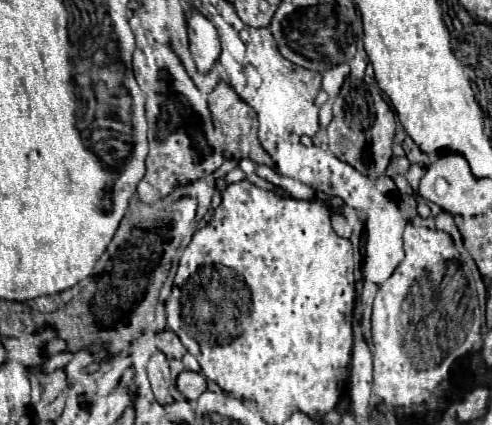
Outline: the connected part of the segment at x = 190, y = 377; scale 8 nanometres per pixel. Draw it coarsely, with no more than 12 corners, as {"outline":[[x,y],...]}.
{"outline":[[197,371],[177,377],[177,389],[189,401],[207,391],[207,381]]}

